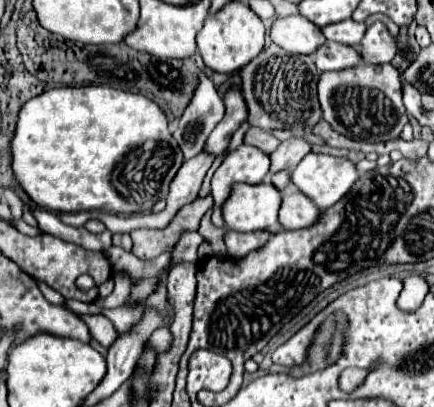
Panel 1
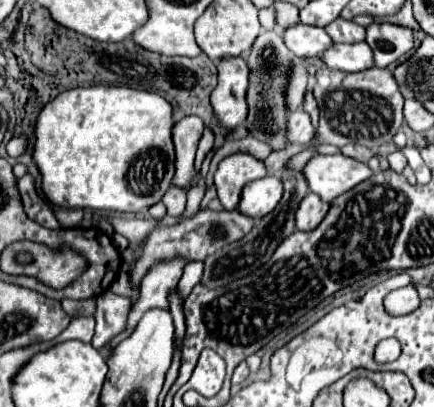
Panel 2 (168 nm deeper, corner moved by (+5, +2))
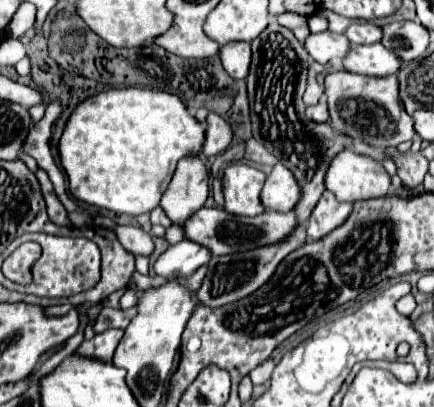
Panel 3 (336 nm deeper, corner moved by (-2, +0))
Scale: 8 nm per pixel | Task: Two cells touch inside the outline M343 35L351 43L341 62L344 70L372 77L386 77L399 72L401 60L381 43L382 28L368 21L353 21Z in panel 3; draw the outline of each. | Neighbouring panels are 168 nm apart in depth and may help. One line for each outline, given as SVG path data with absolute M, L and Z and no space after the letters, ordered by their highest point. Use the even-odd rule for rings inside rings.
M353 21L343 33L353 45L368 45L381 42L382 28L368 21Z
M381 42L353 45L343 57L341 67L350 73L364 76L386 77L399 72L401 60L388 51Z

